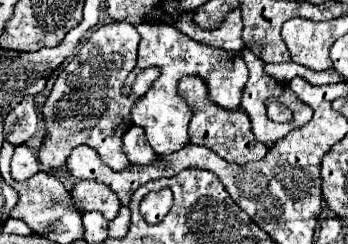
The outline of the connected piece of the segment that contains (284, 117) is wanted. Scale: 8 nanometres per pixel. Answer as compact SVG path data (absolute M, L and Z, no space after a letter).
M269 98L267 104L267 115L277 123L287 123L292 119L292 111L274 98Z

